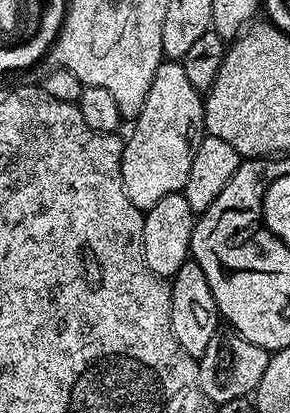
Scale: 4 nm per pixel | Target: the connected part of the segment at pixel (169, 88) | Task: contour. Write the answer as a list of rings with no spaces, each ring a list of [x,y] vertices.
[[[163,60],[157,67],[157,75],[153,75],[153,83],[149,87],[149,95],[145,95],[145,107],[141,107],[138,117],[134,118],[131,134],[126,134],[121,155],[121,179],[125,187],[125,195],[133,203],[133,207],[141,210],[152,209],[165,195],[181,193],[189,179],[189,167],[193,167],[195,148],[205,135],[203,127],[204,94],[189,83],[185,75],[185,67],[178,61]]]

